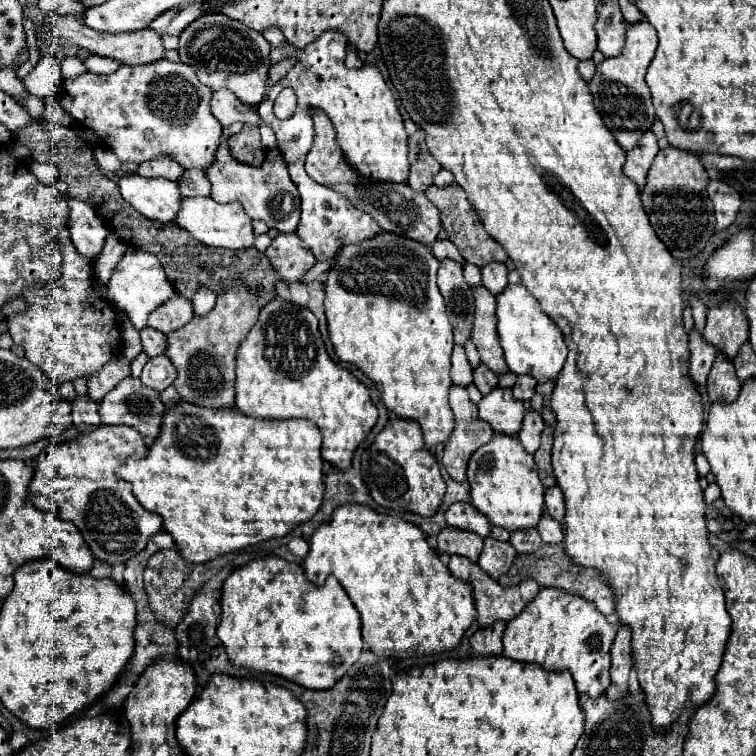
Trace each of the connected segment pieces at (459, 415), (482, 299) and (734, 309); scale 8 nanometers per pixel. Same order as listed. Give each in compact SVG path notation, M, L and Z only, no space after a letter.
M451 386L449 404L455 414L455 428L445 444L441 462L453 480L465 482L469 456L493 438L493 428L487 422L481 422L477 416L477 406L471 402L463 386Z
M475 286L475 312L473 312L473 330L471 342L477 346L481 362L495 374L507 372L499 338L497 338L497 318L495 318L495 296L485 286Z
M733 300L711 306L707 310L703 338L733 358L741 344L749 338L749 324L743 308Z

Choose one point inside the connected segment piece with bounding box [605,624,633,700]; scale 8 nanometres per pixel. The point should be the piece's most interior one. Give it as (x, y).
(621, 660)

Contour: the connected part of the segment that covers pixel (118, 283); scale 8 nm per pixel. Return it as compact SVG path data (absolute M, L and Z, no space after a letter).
M127 248L123 258L117 262L117 266L111 272L111 280L107 282L107 298L113 302L113 308L125 310L129 314L131 324L141 330L147 326L147 316L163 304L173 294L173 286L165 276L165 270L161 268L155 254L149 254L145 250Z

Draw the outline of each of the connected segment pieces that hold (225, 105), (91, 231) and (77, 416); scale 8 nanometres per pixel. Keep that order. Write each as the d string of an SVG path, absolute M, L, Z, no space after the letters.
M217 90L211 98L211 114L219 120L223 128L231 126L233 122L249 122L253 124L253 110L247 108L231 90Z
M69 198L69 226L71 242L75 248L83 254L89 256L91 260L101 252L103 242L109 234L101 218L89 208L85 202L79 202L75 198Z
M79 396L71 404L73 404L73 424L81 432L91 432L93 428L97 428L101 424L97 402L89 400L87 396Z

